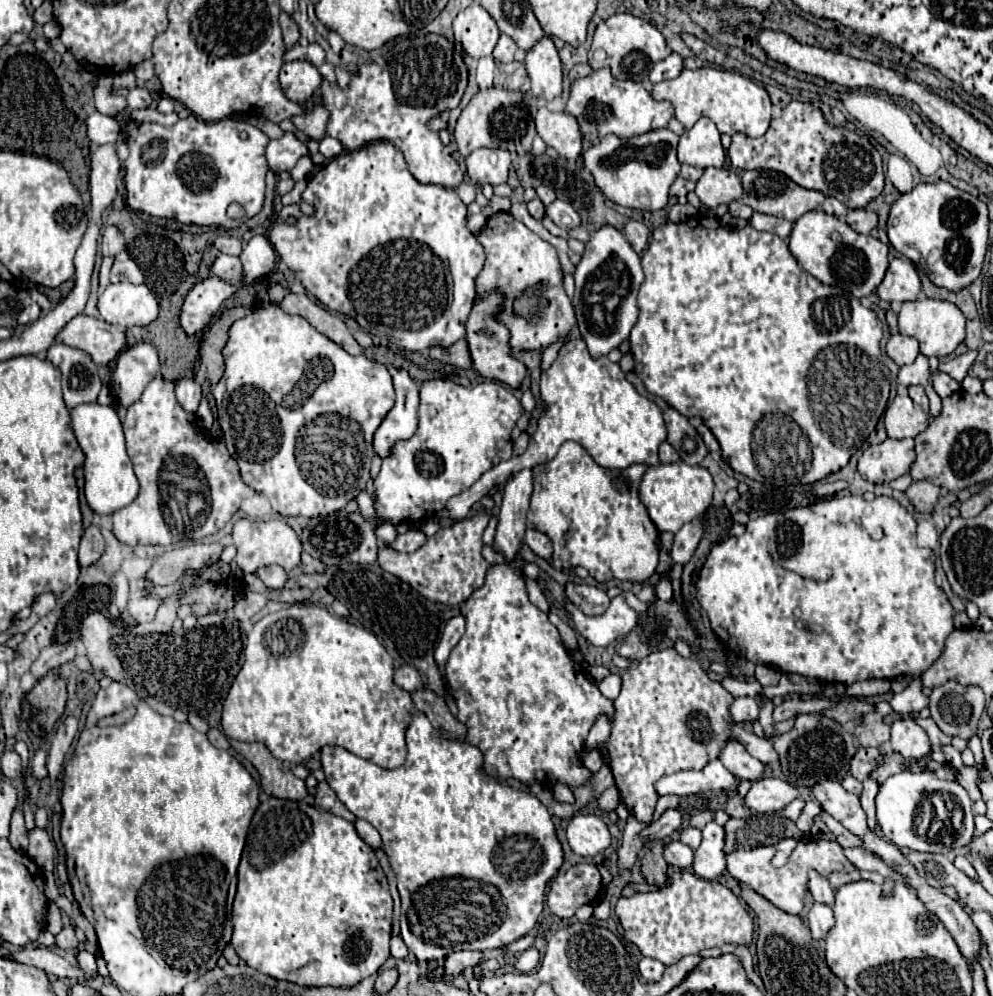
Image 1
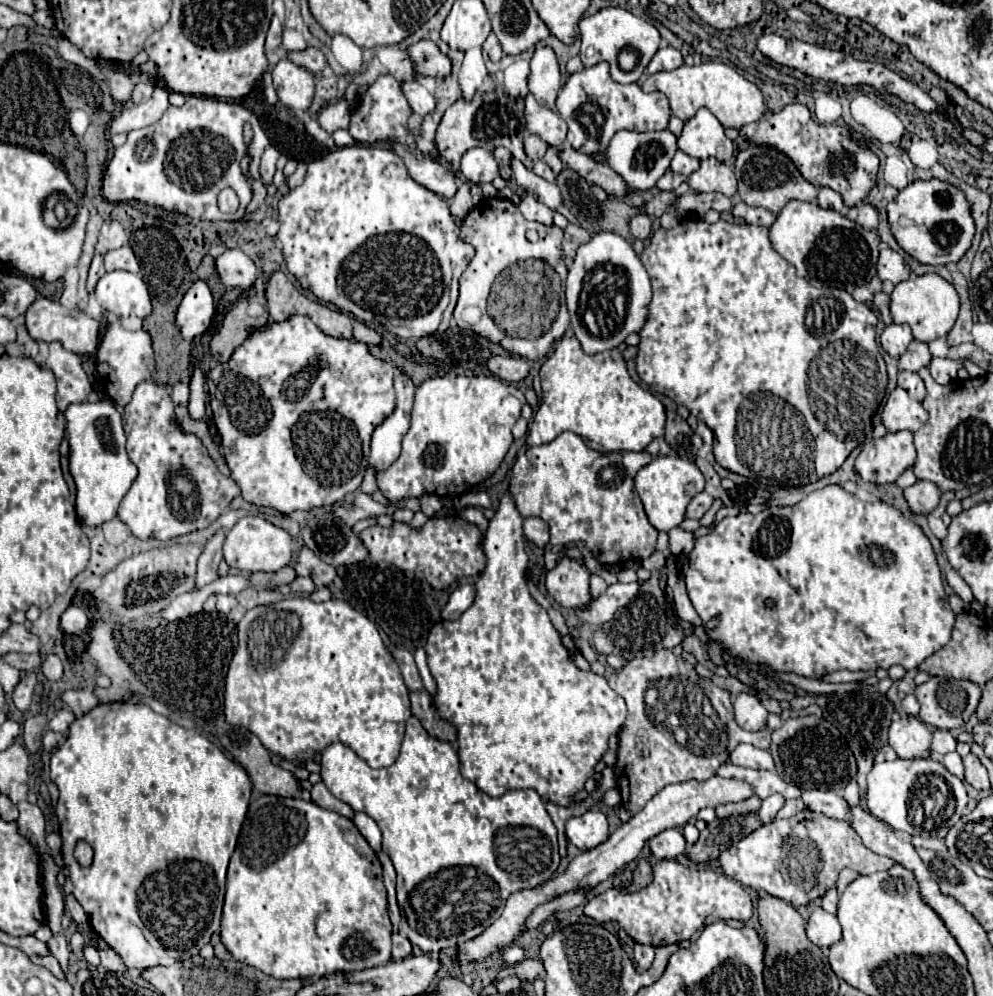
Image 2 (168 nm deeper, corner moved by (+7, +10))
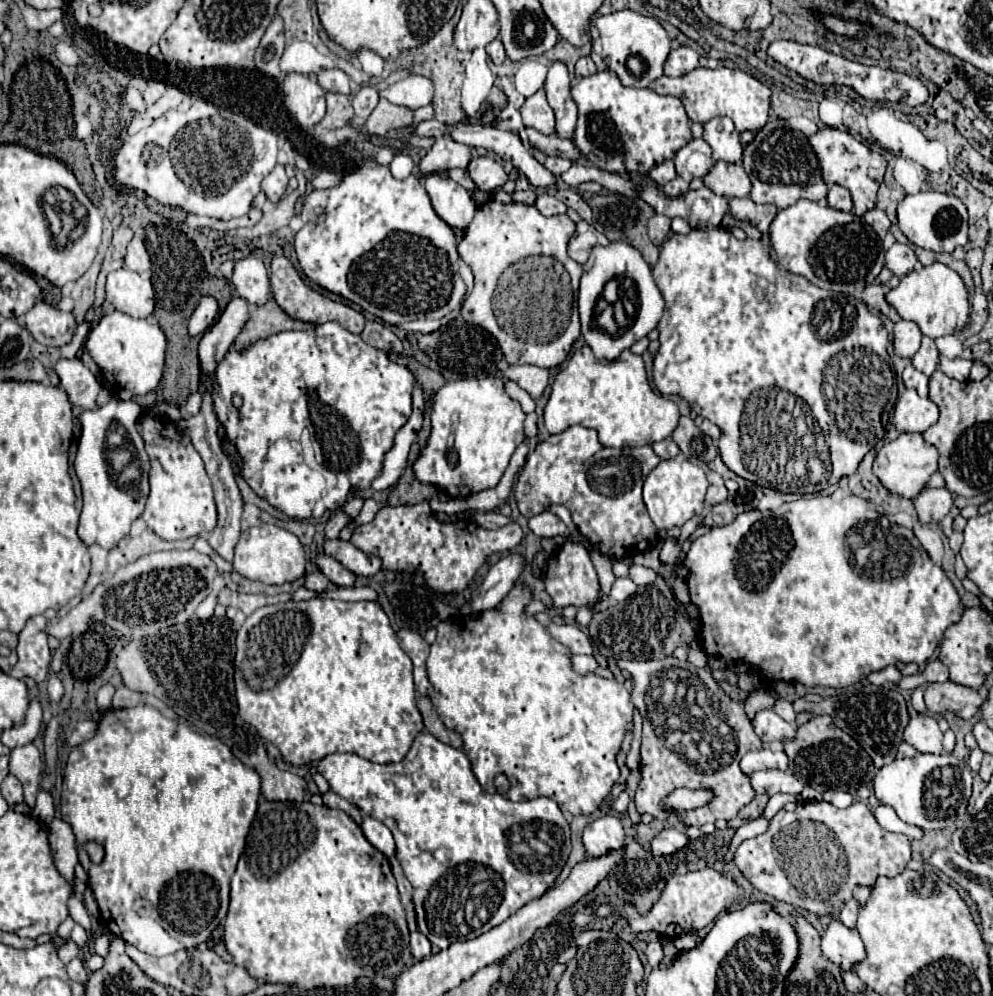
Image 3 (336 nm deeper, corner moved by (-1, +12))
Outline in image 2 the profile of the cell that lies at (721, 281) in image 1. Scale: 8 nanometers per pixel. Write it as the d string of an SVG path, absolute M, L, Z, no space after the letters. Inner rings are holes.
M682 220L672 230L658 228L650 236L644 252L640 254L640 260L652 280L654 298L650 304L648 322L640 330L642 340L638 344L638 356L636 356L638 376L650 390L666 394L676 404L686 406L690 410L690 414L694 414L698 420L702 418L702 422L706 422L706 426L714 432L714 458L722 468L734 472L734 474L754 478L766 486L780 486L780 488L804 486L804 484L810 484L814 480L834 474L842 466L842 462L850 456L850 452L856 446L864 444L866 430L872 424L872 414L880 406L880 402L884 398L886 382L888 382L886 372L880 370L880 366L878 366L878 346L876 346L878 318L866 304L856 302L846 290L814 288L804 278L796 276L794 266L790 262L786 262L772 248L772 244L768 240L768 228L762 228L762 226L748 226L748 224L736 226L736 224L730 224L724 220L720 220L716 224L708 224L704 220Z

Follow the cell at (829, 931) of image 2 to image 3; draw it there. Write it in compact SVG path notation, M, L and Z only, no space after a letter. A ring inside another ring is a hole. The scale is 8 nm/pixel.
M832 918L822 934L822 952L844 970L852 970L854 962L866 956L858 932L846 928L838 918Z

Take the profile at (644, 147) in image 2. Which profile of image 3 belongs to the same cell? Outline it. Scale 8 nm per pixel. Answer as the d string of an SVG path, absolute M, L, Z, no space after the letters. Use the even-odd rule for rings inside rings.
M664 160L654 164L648 174L646 174L652 182L656 182L658 186L664 186L666 182L670 182L672 178L676 178L676 170L674 170L674 162L672 160Z

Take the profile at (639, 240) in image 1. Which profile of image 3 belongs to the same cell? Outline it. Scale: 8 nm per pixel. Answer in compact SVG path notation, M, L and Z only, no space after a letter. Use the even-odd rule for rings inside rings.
M654 214L650 220L648 220L648 236L650 240L660 246L664 242L664 238L668 236L670 232L670 218L668 216L660 216L660 214Z

